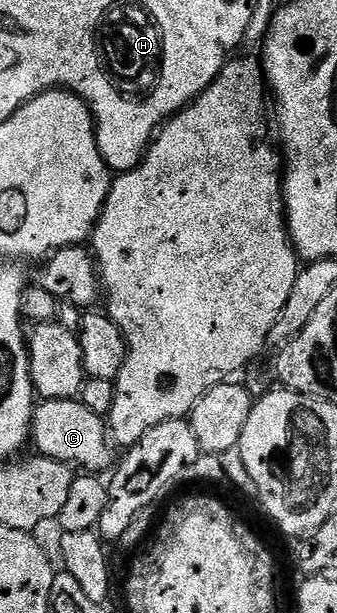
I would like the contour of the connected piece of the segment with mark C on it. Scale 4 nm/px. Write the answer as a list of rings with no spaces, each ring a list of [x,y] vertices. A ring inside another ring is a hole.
[[[44,399],[35,408],[35,415],[31,419],[31,439],[40,456],[52,459],[58,463],[66,463],[75,469],[82,469],[87,473],[103,473],[107,466],[110,468],[112,440],[109,438],[109,427],[104,416],[85,409],[85,405],[78,399]]]

